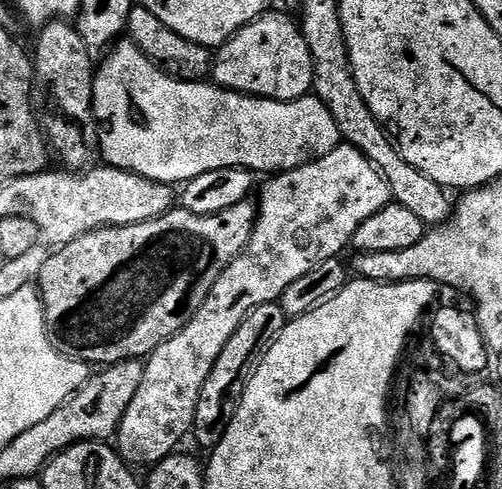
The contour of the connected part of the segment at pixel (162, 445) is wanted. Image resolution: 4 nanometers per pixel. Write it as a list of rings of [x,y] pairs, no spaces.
[[[341,143],[334,151],[316,157],[296,169],[286,169],[267,178],[264,186],[258,189],[258,208],[256,211],[256,226],[250,237],[250,243],[222,271],[218,283],[206,295],[206,303],[198,307],[198,311],[166,343],[159,345],[144,361],[142,383],[138,383],[138,392],[126,407],[126,415],[114,438],[115,448],[129,466],[145,465],[151,467],[160,461],[165,461],[177,452],[180,440],[192,432],[192,424],[196,418],[198,399],[202,395],[202,387],[206,387],[206,379],[210,379],[210,371],[214,371],[214,363],[218,355],[222,355],[222,347],[230,343],[230,335],[242,327],[246,315],[254,311],[254,307],[262,307],[271,301],[279,302],[280,296],[294,283],[294,279],[302,279],[318,263],[326,263],[326,259],[334,259],[343,254],[344,248],[352,245],[352,237],[370,219],[370,215],[378,215],[382,207],[393,204],[392,192],[388,181],[376,170],[353,145]]]

